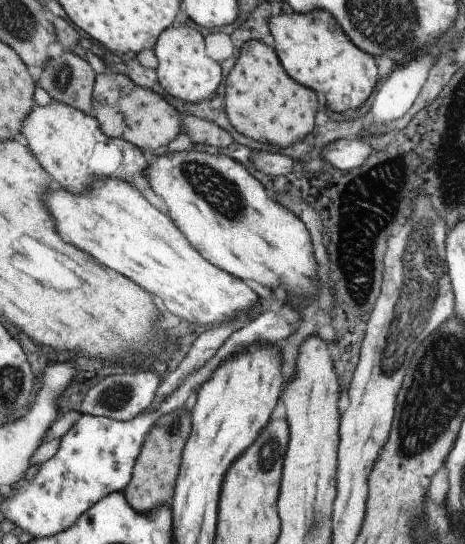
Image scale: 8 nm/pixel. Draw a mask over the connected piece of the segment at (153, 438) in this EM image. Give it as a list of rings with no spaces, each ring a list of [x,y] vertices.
[[[187,405],[166,413],[146,435],[133,468],[132,478],[123,490],[128,504],[136,512],[147,513],[172,500],[183,450],[191,433],[191,412],[191,406]]]

